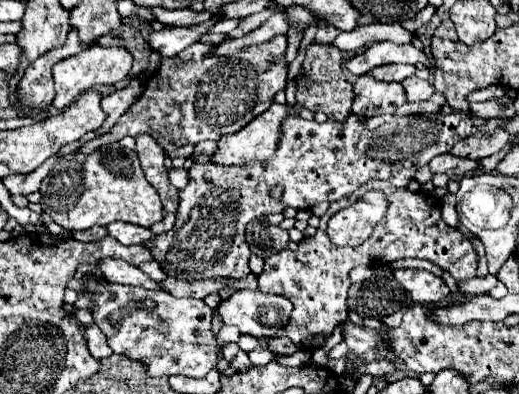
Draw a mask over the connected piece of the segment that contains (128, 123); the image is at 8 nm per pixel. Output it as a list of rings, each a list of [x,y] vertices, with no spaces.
[[[276,35],[268,43],[246,47],[230,57],[204,57],[214,45],[194,43],[182,51],[182,55],[162,59],[158,71],[144,83],[142,95],[116,125],[106,135],[84,143],[78,151],[92,153],[126,135],[148,133],[170,153],[188,143],[196,145],[206,139],[218,141],[220,135],[240,131],[272,105],[272,97],[278,91],[286,89],[286,45],[286,35]]]

